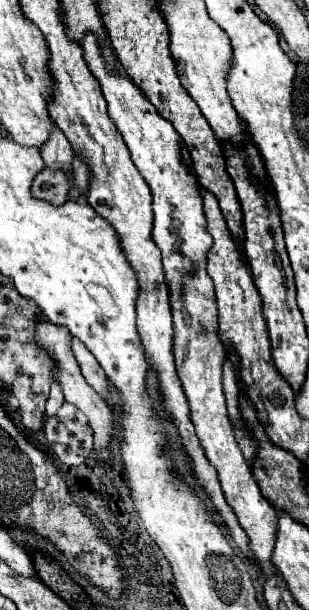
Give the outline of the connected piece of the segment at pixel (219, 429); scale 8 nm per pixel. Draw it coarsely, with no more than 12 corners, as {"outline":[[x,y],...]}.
{"outline":[[93,33],[85,63],[153,193],[173,355],[199,443],[263,577],[277,511],[225,409],[197,177]]}

